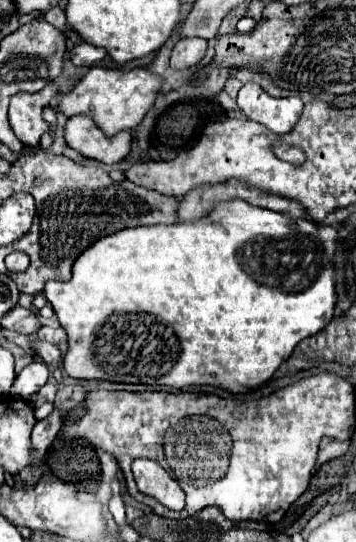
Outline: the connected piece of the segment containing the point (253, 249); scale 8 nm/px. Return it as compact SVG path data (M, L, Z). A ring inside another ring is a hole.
M233 201L233 205L221 205L221 209L213 209L205 221L197 221L197 225L149 225L149 227L133 227L123 229L121 233L113 233L113 237L105 237L105 241L97 241L93 249L87 249L73 265L73 277L67 283L47 283L43 295L53 305L61 327L69 337L69 351L63 357L65 371L75 379L105 379L105 381L121 381L121 383L147 383L147 385L169 385L169 387L189 387L189 385L219 385L231 393L251 393L263 387L273 373L289 359L293 349L307 337L319 333L333 317L333 309L337 303L335 289L335 255L337 255L337 229L329 225L317 225L305 217L289 217L285 213L277 213L271 209L253 207L245 201Z

